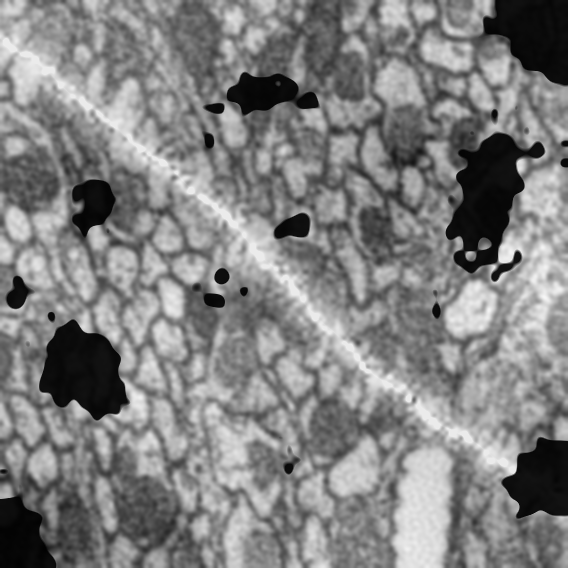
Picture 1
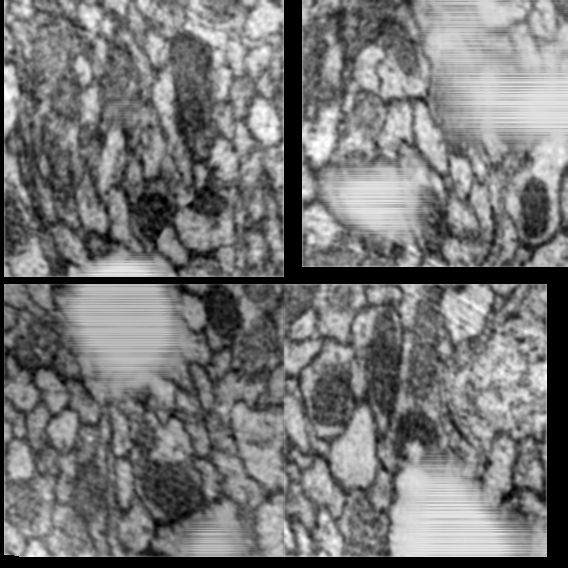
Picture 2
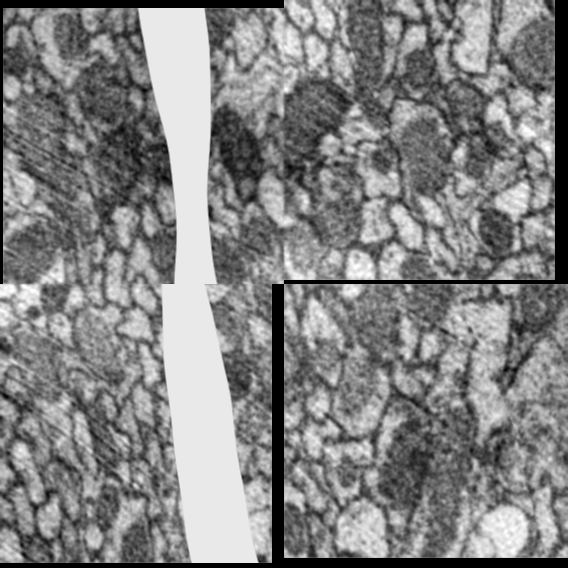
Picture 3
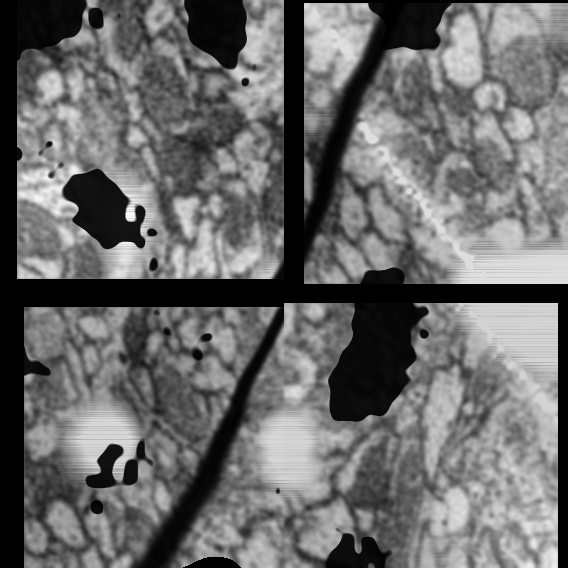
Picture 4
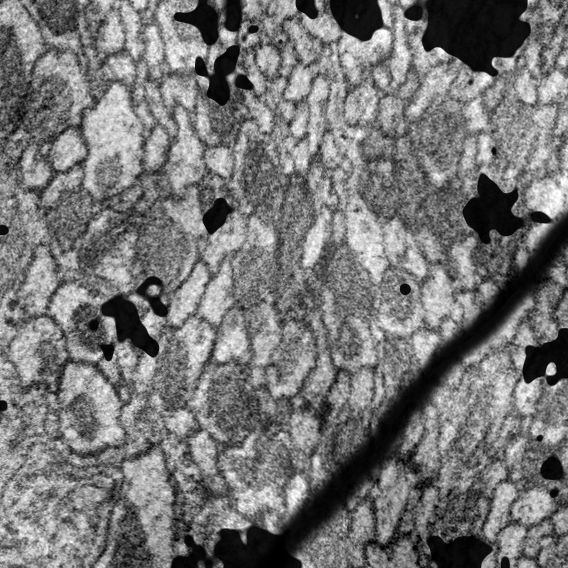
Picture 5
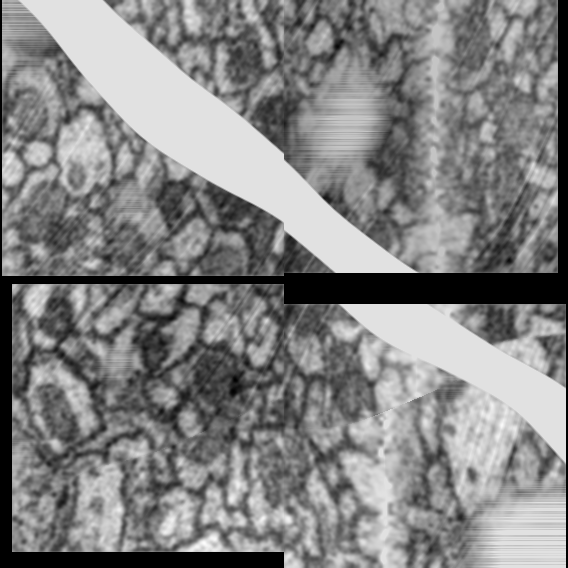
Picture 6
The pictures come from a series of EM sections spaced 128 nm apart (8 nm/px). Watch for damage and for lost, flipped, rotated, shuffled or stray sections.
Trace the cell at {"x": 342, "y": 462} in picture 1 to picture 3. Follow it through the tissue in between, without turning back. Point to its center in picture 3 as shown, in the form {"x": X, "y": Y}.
{"x": 361, "y": 532}

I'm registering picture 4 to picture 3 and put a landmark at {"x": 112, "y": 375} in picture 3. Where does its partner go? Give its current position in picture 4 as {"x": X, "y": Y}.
{"x": 187, "y": 416}

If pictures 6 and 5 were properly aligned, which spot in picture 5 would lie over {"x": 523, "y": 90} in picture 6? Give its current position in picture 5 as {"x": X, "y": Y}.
{"x": 526, "y": 113}

